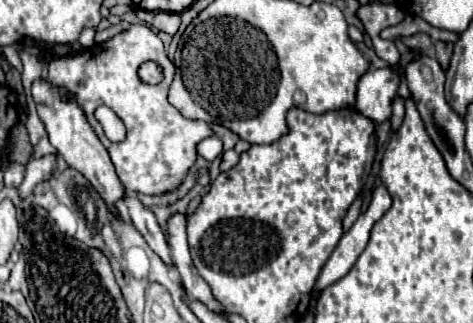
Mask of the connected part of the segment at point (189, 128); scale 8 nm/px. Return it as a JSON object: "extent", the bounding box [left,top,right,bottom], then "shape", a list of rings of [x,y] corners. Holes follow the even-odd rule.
{"extent":[48,24,214,196],"shape":[[[132,24],[126,32],[116,34],[104,44],[94,44],[88,50],[82,50],[72,56],[54,58],[48,64],[48,80],[56,86],[66,86],[68,92],[76,94],[78,104],[88,116],[96,136],[108,150],[116,174],[126,190],[148,194],[148,196],[162,196],[166,192],[174,192],[186,178],[188,170],[196,162],[196,146],[208,136],[214,136],[212,128],[204,120],[190,120],[184,118],[170,102],[168,102],[168,88],[174,78],[174,64],[166,56],[164,44],[156,32],[152,32],[144,24]],[[142,60],[154,60],[166,70],[166,78],[156,84],[140,84],[138,80],[138,66]],[[98,106],[108,106],[116,112],[116,116],[126,126],[124,142],[110,142],[94,118],[94,110]]]}

